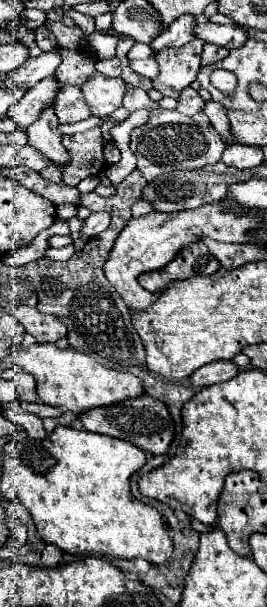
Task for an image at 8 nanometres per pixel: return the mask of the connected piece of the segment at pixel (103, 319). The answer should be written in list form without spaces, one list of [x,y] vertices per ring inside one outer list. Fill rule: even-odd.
[[[133,169],[115,189],[115,195],[103,199],[97,193],[83,193],[81,205],[85,205],[91,211],[107,211],[111,213],[111,225],[107,231],[97,235],[97,241],[91,241],[91,249],[77,251],[67,261],[51,261],[51,259],[39,259],[31,265],[25,265],[25,273],[29,281],[35,285],[37,293],[37,311],[51,313],[59,317],[69,333],[69,347],[97,359],[105,367],[113,367],[119,371],[127,371],[129,367],[145,367],[145,347],[131,323],[131,311],[127,309],[125,301],[113,291],[109,281],[105,281],[103,265],[109,257],[109,251],[115,243],[115,237],[121,233],[121,229],[129,223],[131,217],[131,205],[141,199],[141,189],[145,187],[145,177],[141,177],[139,169]]]

